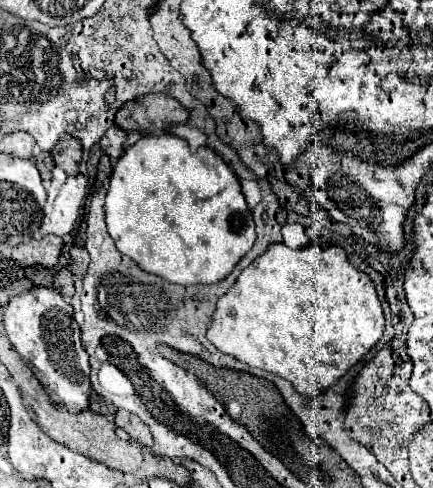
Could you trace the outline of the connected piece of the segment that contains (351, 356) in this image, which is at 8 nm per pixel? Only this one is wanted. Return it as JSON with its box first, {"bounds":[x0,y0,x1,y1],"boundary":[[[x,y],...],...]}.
{"bounds":[207,244,385,398],"boundary":[[[271,244],[261,258],[239,274],[235,286],[219,298],[207,338],[223,354],[277,374],[289,380],[299,394],[317,398],[369,354],[383,330],[385,318],[375,286],[365,272],[347,260],[343,248],[307,246],[291,250],[285,244]]]}

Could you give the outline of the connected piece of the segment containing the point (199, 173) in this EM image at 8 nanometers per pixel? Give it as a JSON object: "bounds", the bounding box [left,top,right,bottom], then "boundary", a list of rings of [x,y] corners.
{"bounds":[105,134,257,286],"boundary":[[[173,134],[143,136],[137,144],[133,144],[131,148],[125,150],[125,154],[119,158],[119,162],[115,164],[113,174],[111,174],[111,186],[109,186],[109,192],[107,192],[107,198],[105,198],[105,214],[107,214],[109,234],[115,240],[115,246],[117,246],[117,250],[121,254],[129,256],[141,270],[145,270],[149,274],[155,274],[155,276],[159,276],[159,278],[163,278],[167,282],[183,284],[183,286],[221,282],[225,276],[231,274],[231,270],[237,266],[237,262],[251,250],[251,246],[253,246],[253,242],[257,238],[255,222],[253,222],[251,210],[247,212],[247,202],[245,202],[243,192],[241,192],[241,184],[239,184],[235,172],[227,166],[227,162],[221,156],[217,156],[211,148],[197,148],[195,152],[191,152],[189,144],[183,138],[173,136]]]}

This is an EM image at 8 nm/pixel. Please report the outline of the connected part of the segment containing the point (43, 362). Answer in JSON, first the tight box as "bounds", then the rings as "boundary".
{"bounds":[3,286,89,414],"boundary":[[[39,286],[27,290],[21,296],[13,296],[5,308],[3,324],[15,352],[21,356],[23,362],[37,368],[37,372],[33,374],[55,404],[61,404],[73,414],[89,408],[89,356],[79,346],[81,332],[77,322],[73,320],[73,306],[67,304],[55,288]]]}

